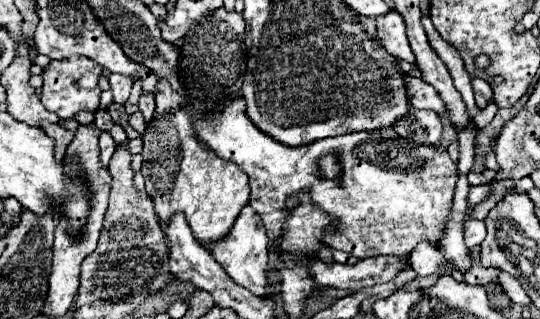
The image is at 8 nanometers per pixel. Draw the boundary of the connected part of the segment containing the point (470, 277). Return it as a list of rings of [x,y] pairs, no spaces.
[[[474,248],[470,254],[472,254],[472,260],[474,260],[474,266],[472,266],[472,270],[464,272],[466,284],[484,284],[486,286],[486,284],[498,280],[498,268],[486,268],[486,270],[482,268],[482,264],[478,260],[478,254],[480,254],[478,248]]]

